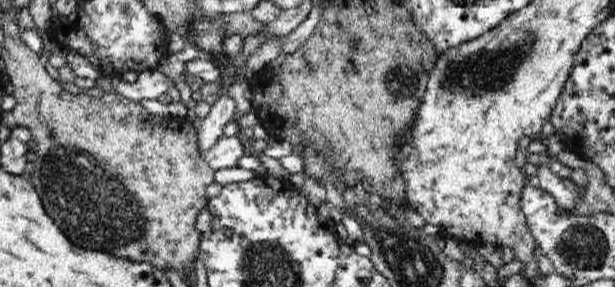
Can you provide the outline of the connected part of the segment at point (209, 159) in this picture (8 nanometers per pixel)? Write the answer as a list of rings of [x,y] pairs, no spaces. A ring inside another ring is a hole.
[[[222,136],[208,151],[206,151],[205,160],[214,170],[234,167],[238,159],[248,154],[248,148],[242,136]]]

